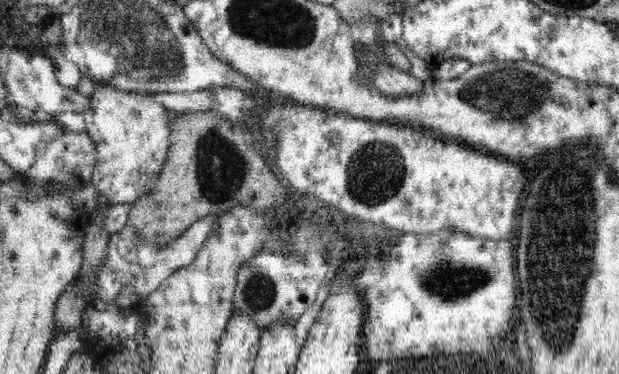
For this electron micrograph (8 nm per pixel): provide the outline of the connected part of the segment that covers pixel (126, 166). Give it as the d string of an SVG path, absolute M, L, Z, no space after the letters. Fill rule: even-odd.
M100 83L100 87L91 94L92 103L84 111L85 131L96 146L96 163L90 182L100 192L105 202L133 204L145 192L145 187L154 181L164 165L170 143L171 127L168 110L150 98L150 92L124 91Z

